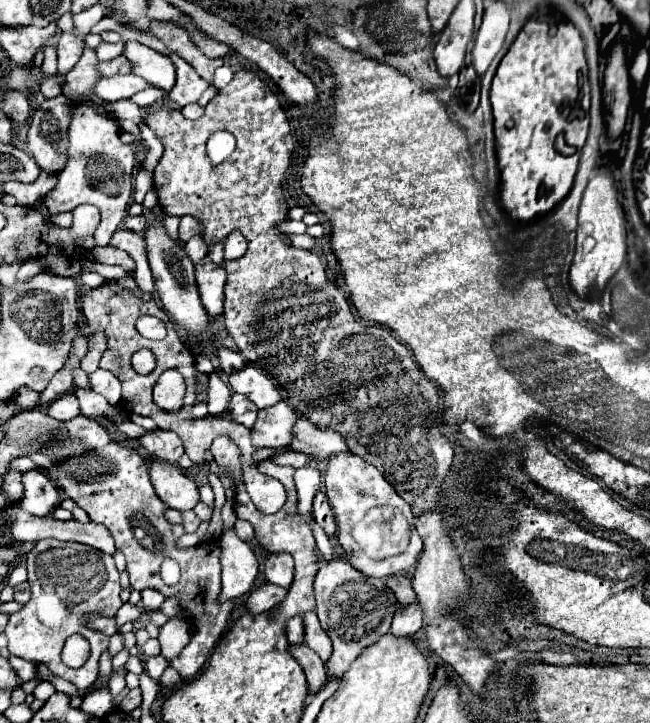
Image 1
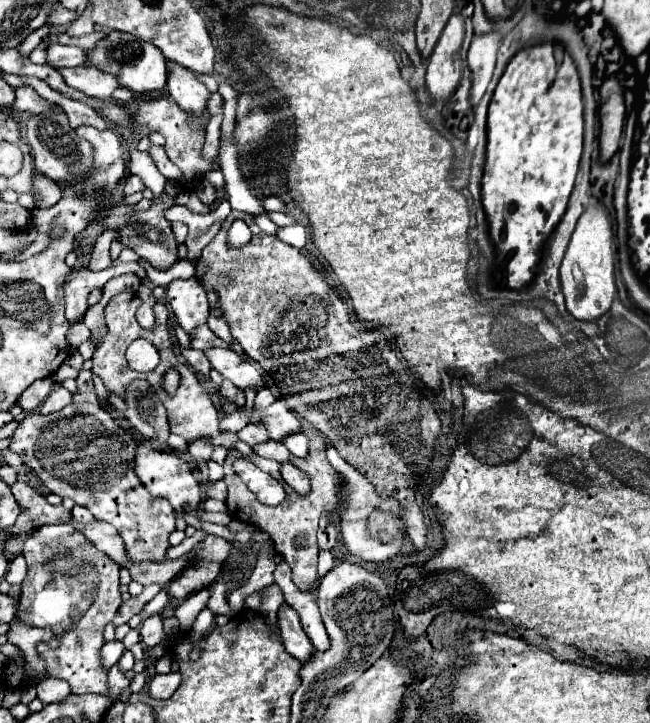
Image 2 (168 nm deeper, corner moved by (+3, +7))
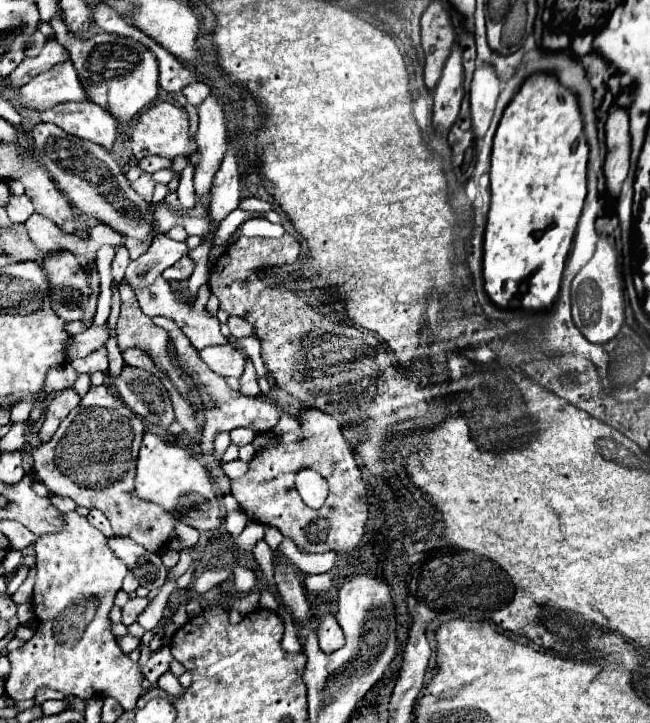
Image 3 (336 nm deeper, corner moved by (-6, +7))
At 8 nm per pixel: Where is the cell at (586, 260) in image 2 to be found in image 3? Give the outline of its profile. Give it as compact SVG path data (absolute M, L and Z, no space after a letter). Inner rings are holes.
M599 235L597 249L591 261L581 267L571 283L571 307L573 307L573 323L575 327L591 341L591 343L607 343L613 339L623 325L625 297L623 297L623 279L617 265L617 249L615 239L611 235Z

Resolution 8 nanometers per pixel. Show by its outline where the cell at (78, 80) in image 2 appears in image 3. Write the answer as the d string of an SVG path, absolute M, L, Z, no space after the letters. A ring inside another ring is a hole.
M71 61L55 65L51 71L41 73L19 89L19 103L37 111L67 101L89 101L89 95Z

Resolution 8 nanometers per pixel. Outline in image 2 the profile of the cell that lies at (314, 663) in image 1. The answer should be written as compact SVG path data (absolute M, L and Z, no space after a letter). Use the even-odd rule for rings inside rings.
M282 603L280 611L278 611L278 625L280 625L280 637L282 637L282 643L284 643L286 651L292 657L296 657L300 663L308 661L314 647L312 647L308 635L304 633L300 617L292 609L292 605Z

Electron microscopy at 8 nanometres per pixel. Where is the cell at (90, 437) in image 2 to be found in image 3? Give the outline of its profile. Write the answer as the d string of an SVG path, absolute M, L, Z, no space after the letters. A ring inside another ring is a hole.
M105 385L93 387L81 403L61 421L55 435L31 449L35 471L51 495L71 497L87 509L101 509L111 521L115 535L129 535L147 551L157 553L171 539L179 517L161 505L135 495L135 465L145 425Z

